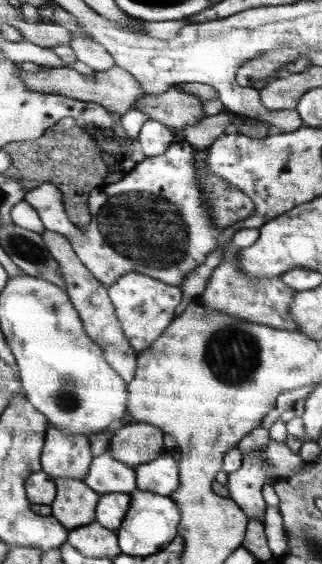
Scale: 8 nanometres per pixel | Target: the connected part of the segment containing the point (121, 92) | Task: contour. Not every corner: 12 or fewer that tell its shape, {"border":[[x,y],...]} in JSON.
{"border":[[116,65],[94,77],[65,67],[18,77],[30,91],[94,102],[118,115],[146,97]]}

